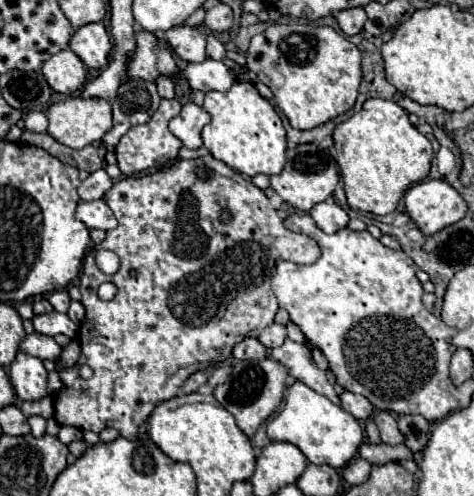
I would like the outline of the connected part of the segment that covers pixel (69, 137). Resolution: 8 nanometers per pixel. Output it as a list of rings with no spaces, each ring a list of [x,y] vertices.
[[[71,97],[67,101],[55,103],[47,111],[49,127],[47,133],[55,137],[59,143],[71,147],[71,149],[83,149],[85,145],[101,141],[101,137],[111,131],[113,127],[113,115],[111,115],[111,103],[105,99],[81,99]]]

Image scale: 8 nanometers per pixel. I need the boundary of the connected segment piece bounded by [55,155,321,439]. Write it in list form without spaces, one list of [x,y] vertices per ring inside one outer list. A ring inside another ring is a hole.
[[[205,155],[205,157],[199,157],[199,159],[187,159],[187,161],[185,161],[185,159],[177,159],[177,161],[175,161],[175,163],[171,163],[171,165],[169,165],[169,167],[163,167],[163,169],[159,169],[159,171],[157,171],[157,173],[147,173],[147,175],[139,175],[139,177],[123,177],[123,179],[119,179],[119,181],[117,181],[117,183],[115,183],[115,185],[113,185],[113,187],[111,187],[111,189],[109,189],[109,193],[107,193],[107,195],[105,195],[105,201],[107,201],[107,205],[109,205],[109,207],[111,207],[111,211],[113,211],[113,213],[115,213],[115,215],[117,215],[117,221],[119,221],[119,225],[117,225],[117,227],[115,227],[115,229],[111,229],[111,231],[107,231],[107,239],[105,239],[105,241],[103,241],[103,243],[99,243],[99,245],[97,245],[97,249],[111,249],[111,251],[113,251],[113,253],[117,253],[117,257],[119,257],[119,259],[121,259],[121,267],[119,267],[119,271],[117,271],[117,273],[115,273],[115,275],[105,275],[105,273],[101,273],[101,271],[99,271],[99,267],[97,267],[97,265],[95,265],[95,257],[93,257],[93,253],[91,253],[91,251],[89,251],[89,255],[87,255],[87,257],[85,257],[85,265],[83,265],[83,269],[85,269],[85,271],[83,271],[83,275],[81,275],[81,281],[79,281],[79,289],[81,289],[81,303],[83,303],[83,307],[85,307],[85,311],[87,311],[87,317],[85,317],[85,321],[83,321],[83,323],[81,323],[81,327],[79,327],[79,343],[81,343],[81,357],[79,357],[79,361],[77,361],[77,365],[75,365],[75,367],[71,367],[71,369],[65,369],[65,371],[61,371],[61,373],[59,373],[59,375],[61,375],[61,381],[63,381],[63,385],[65,385],[65,387],[63,387],[63,391],[61,391],[61,393],[59,393],[59,397],[55,397],[55,419],[57,419],[57,423],[59,423],[59,425],[71,425],[71,427],[77,427],[77,429],[83,429],[83,431],[85,431],[85,429],[89,429],[89,431],[95,431],[95,433],[101,433],[101,431],[103,431],[103,429],[105,429],[105,427],[113,427],[113,429],[117,429],[117,431],[119,431],[119,433],[121,433],[121,437],[125,437],[125,439],[135,439],[135,435],[137,435],[137,429],[139,429],[139,425],[141,425],[141,423],[143,423],[143,421],[145,421],[145,419],[147,419],[147,417],[149,417],[149,413],[151,413],[151,411],[153,411],[153,407],[155,407],[155,405],[157,405],[157,403],[161,403],[161,401],[165,401],[165,399],[171,399],[171,397],[175,397],[175,395],[177,395],[177,391],[179,391],[179,389],[181,389],[181,387],[183,387],[183,383],[185,383],[185,381],[187,381],[187,377],[191,377],[191,375],[193,375],[193,373],[195,373],[195,371],[201,371],[201,370],[204,370],[204,369],[206,369],[206,368],[208,368],[208,367],[209,367],[209,366],[208,366],[208,365],[217,365],[217,363],[221,363],[221,361],[225,361],[225,359],[227,359],[227,357],[229,357],[229,355],[231,355],[231,351],[233,351],[233,345],[235,345],[235,343],[237,343],[237,341],[239,341],[239,339],[243,339],[243,337],[257,337],[257,335],[259,335],[259,333],[261,333],[261,331],[263,331],[263,329],[265,329],[265,327],[267,327],[267,325],[271,325],[271,323],[273,323],[273,317],[275,317],[275,313],[277,313],[277,309],[279,309],[279,307],[277,307],[277,297],[275,297],[275,295],[273,295],[273,291],[271,291],[271,287],[269,287],[269,281],[267,281],[267,279],[265,279],[265,283],[259,283],[259,285],[257,285],[257,277],[259,277],[259,279],[261,279],[261,277],[265,277],[265,275],[273,275],[273,269],[275,269],[275,263],[277,263],[277,261],[281,261],[281,259],[287,259],[287,261],[295,261],[295,263],[315,263],[315,261],[317,261],[317,259],[319,259],[319,255],[321,255],[321,253],[319,253],[319,247],[317,247],[317,243],[315,243],[315,241],[313,241],[313,239],[309,239],[309,237],[307,237],[307,235],[299,235],[299,233],[293,233],[293,231],[289,231],[289,229],[285,229],[285,225],[283,225],[283,219],[281,219],[281,217],[279,217],[279,215],[277,215],[277,211],[275,211],[275,209],[273,209],[273,207],[271,207],[271,203],[269,203],[269,199],[267,199],[267,197],[265,197],[265,193],[263,193],[263,191],[261,191],[261,189],[259,189],[259,187],[255,187],[255,185],[253,185],[253,183],[251,183],[251,179],[247,179],[247,177],[243,177],[243,175],[241,175],[241,173],[237,173],[237,171],[233,171],[233,169],[231,169],[231,167],[229,167],[229,165],[225,165],[225,163],[223,163],[223,161],[217,161],[217,159],[215,159],[215,157],[213,157],[213,155]],[[131,269],[137,269],[137,277],[131,277],[131,275],[129,275],[129,271],[131,271]],[[105,281],[111,281],[111,283],[115,283],[115,285],[117,285],[117,289],[119,289],[119,291],[117,291],[117,295],[115,295],[115,299],[113,299],[113,301],[101,301],[101,299],[99,299],[99,295],[97,295],[97,289],[99,289],[99,285],[101,285],[101,283],[105,283]],[[253,285],[257,285],[257,287],[255,287],[255,291],[253,291],[253,293],[251,293],[251,299],[233,299],[233,303],[231,303],[231,305],[229,305],[229,299],[231,299],[231,297],[237,297],[237,293],[239,293],[239,291],[245,291],[245,289],[247,289],[247,287],[253,287]],[[81,365],[89,365],[89,367],[91,367],[91,369],[93,369],[93,377],[91,377],[91,379],[89,379],[89,381],[87,381],[87,379],[83,379],[83,377],[81,377],[81,375],[79,375],[79,367],[81,367]]]

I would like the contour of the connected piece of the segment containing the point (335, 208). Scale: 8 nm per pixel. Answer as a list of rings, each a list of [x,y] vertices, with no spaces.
[[[327,201],[317,203],[309,211],[309,215],[315,219],[317,227],[323,229],[325,233],[335,233],[335,231],[347,227],[347,223],[349,223],[349,215],[337,203],[327,203]]]

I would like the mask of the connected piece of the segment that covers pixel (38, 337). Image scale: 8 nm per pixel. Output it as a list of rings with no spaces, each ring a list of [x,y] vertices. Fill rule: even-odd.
[[[33,333],[33,335],[27,335],[19,349],[31,357],[37,357],[37,359],[49,359],[49,361],[55,361],[59,355],[61,355],[61,347],[55,343],[53,337],[47,337],[47,335],[41,335],[41,333]]]

